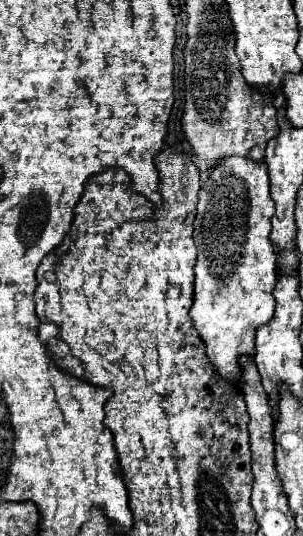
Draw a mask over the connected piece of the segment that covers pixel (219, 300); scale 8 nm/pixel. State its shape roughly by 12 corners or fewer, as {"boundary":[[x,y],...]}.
{"boundary":[[219,160],[199,190],[191,318],[241,378],[275,310],[265,162]]}

